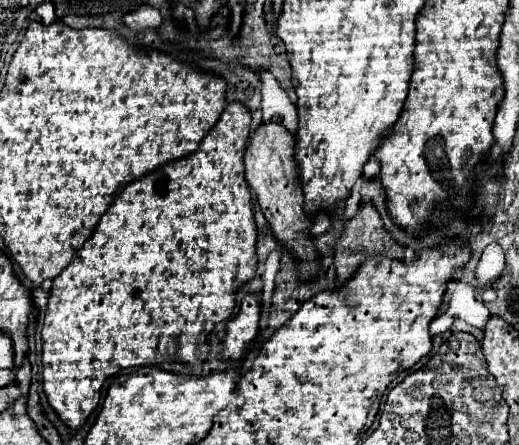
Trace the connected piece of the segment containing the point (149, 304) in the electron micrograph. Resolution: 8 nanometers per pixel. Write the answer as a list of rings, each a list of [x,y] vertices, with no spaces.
[[[232,101],[226,105],[224,113],[220,115],[218,123],[208,131],[208,135],[202,139],[200,147],[180,159],[174,159],[172,163],[166,163],[164,167],[158,167],[156,171],[128,183],[122,193],[114,199],[112,207],[100,217],[92,237],[78,249],[72,257],[72,263],[64,267],[64,271],[52,281],[50,297],[48,297],[48,311],[42,327],[42,379],[44,379],[44,393],[48,397],[48,403],[54,407],[58,417],[72,429],[78,429],[86,417],[96,409],[100,401],[100,389],[104,381],[118,373],[124,367],[134,365],[156,365],[162,361],[184,361],[184,363],[202,363],[208,357],[208,345],[206,337],[214,329],[216,323],[228,321],[228,317],[234,311],[236,305],[236,291],[242,283],[252,279],[256,271],[256,223],[254,223],[254,211],[252,211],[252,195],[248,189],[248,183],[244,179],[244,147],[250,135],[250,109],[242,105],[240,101]]]

